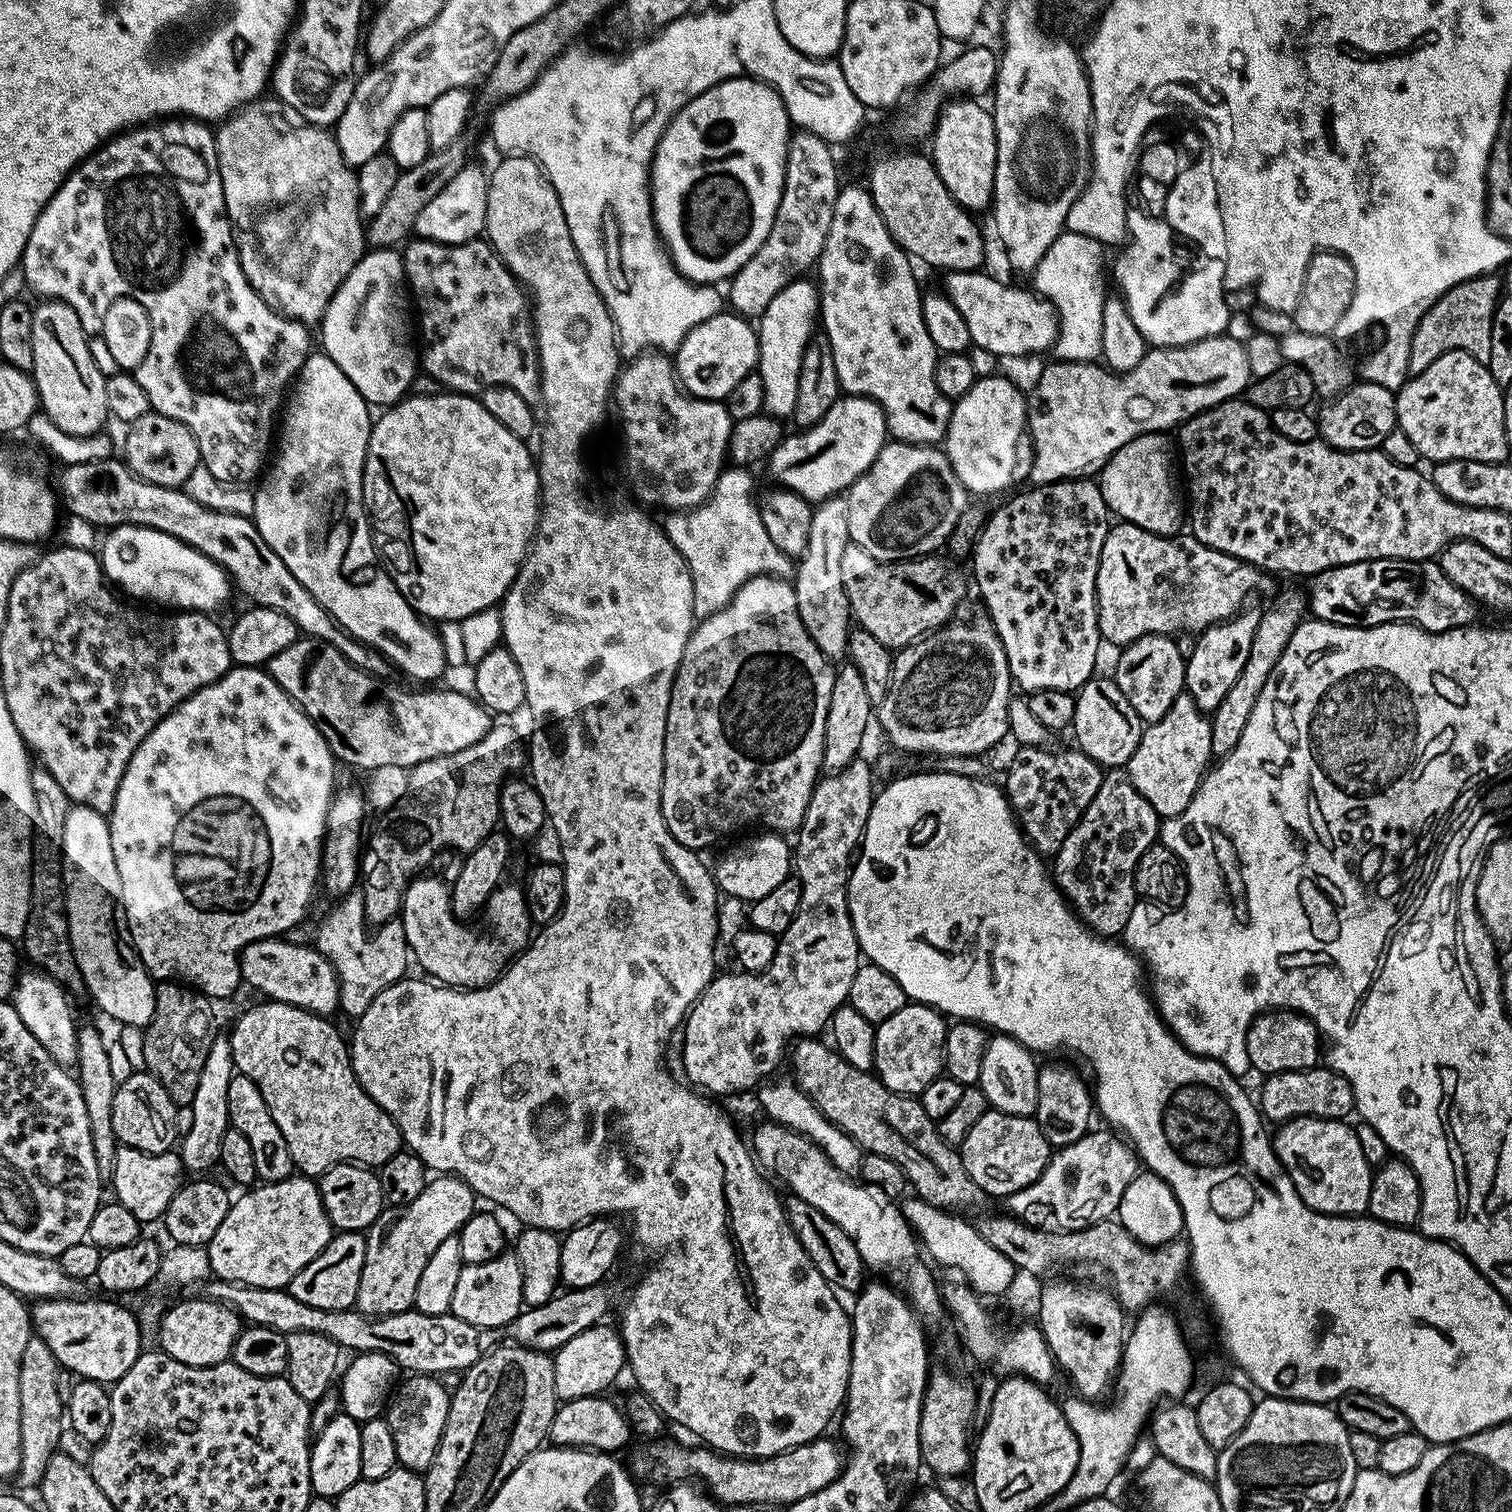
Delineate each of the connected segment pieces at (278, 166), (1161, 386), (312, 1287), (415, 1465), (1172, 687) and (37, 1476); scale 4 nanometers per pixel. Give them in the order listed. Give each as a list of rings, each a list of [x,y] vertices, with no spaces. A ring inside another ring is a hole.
[[[257,98],[251,104],[244,105],[243,108],[237,108],[231,116],[227,117],[219,125],[220,129],[215,129],[214,139],[216,142],[216,157],[218,158],[218,166],[232,170],[232,162],[238,162],[238,158],[252,158],[252,164],[260,164],[260,172],[272,172],[272,184],[270,184],[270,192],[264,196],[264,200],[260,204],[256,204],[252,208],[250,214],[250,222],[248,226],[244,226],[242,230],[234,230],[236,237],[236,249],[240,255],[240,265],[246,274],[246,278],[250,282],[252,289],[262,297],[270,307],[279,312],[281,316],[289,316],[292,320],[296,320],[299,324],[307,324],[316,326],[323,321],[326,310],[330,306],[330,302],[334,298],[334,294],[338,290],[338,286],[342,286],[342,282],[350,274],[353,261],[348,260],[348,256],[344,252],[348,252],[355,242],[356,236],[352,232],[340,232],[348,223],[351,222],[352,216],[358,216],[360,211],[360,178],[354,171],[353,165],[347,164],[342,158],[342,150],[338,150],[338,142],[335,135],[327,127],[309,124],[307,122],[295,122],[291,124],[284,115],[286,109],[279,100],[275,98]]]
[[[1229,334],[1211,336],[1202,338],[1193,344],[1181,344],[1179,346],[1152,346],[1145,351],[1142,362],[1134,366],[1128,372],[1113,374],[1103,363],[1089,362],[1087,360],[1056,360],[1048,364],[1040,372],[1040,377],[1036,380],[1036,385],[1029,391],[1026,396],[1028,405],[1028,415],[1026,417],[1026,432],[1030,437],[1032,435],[1032,481],[1033,485],[1056,484],[1060,480],[1083,480],[1085,478],[1095,477],[1108,464],[1109,458],[1122,446],[1126,446],[1134,438],[1145,434],[1164,434],[1167,428],[1172,430],[1179,429],[1181,424],[1185,424],[1190,418],[1194,418],[1200,412],[1210,410],[1219,404],[1225,404],[1227,400],[1234,400],[1243,397],[1248,391],[1249,384],[1252,383],[1253,377],[1250,370],[1247,350],[1243,339],[1235,340]]]
[[[337,1231],[324,1247],[322,1254],[305,1266],[290,1283],[287,1291],[306,1306],[322,1311],[351,1309],[356,1303],[358,1282],[362,1278],[362,1266],[366,1262],[366,1239],[359,1232]]]
[[[412,1374],[407,1378],[409,1380],[401,1379],[395,1385],[386,1404],[386,1419],[390,1434],[394,1434],[397,1465],[423,1474],[434,1462],[434,1454],[442,1439],[442,1430],[446,1430],[446,1414],[452,1405],[452,1398],[449,1389],[444,1389],[444,1380],[435,1375]]]
[[[1143,636],[1133,644],[1123,645],[1121,652],[1124,653],[1117,658],[1114,673],[1118,690],[1126,694],[1126,702],[1134,706],[1141,720],[1151,722],[1162,718],[1162,714],[1166,714],[1166,710],[1174,706],[1174,698],[1178,698],[1185,691],[1185,653],[1178,650],[1172,636]]]
[[[33,1334],[22,1350],[19,1371],[19,1401],[21,1403],[21,1466],[18,1480],[35,1489],[46,1474],[50,1458],[56,1455],[59,1434],[66,1427],[66,1404],[58,1394],[58,1378],[62,1374],[60,1363],[54,1358],[50,1346],[42,1337]]]

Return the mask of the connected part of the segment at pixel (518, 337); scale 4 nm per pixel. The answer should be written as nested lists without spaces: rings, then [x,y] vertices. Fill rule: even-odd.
[[[416,238],[403,249],[402,255],[404,279],[414,301],[415,315],[416,312],[420,315],[418,340],[422,347],[418,360],[423,375],[425,372],[430,379],[445,384],[448,387],[445,389],[456,394],[479,394],[490,386],[510,386],[510,390],[518,390],[528,404],[535,405],[540,399],[540,359],[536,357],[530,297],[487,239],[477,238],[465,244],[439,244]]]

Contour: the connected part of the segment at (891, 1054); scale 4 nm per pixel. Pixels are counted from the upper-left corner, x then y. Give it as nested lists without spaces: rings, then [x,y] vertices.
[[[904,1004],[898,1014],[876,1025],[872,1055],[875,1075],[890,1091],[919,1097],[926,1086],[944,1072],[944,1043],[948,1029],[945,1017],[929,1004]]]

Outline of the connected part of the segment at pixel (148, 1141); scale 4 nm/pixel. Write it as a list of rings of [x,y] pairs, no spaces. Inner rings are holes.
[[[147,1070],[133,1071],[132,1076],[117,1083],[116,1086],[113,1113],[110,1115],[113,1123],[113,1134],[123,1147],[133,1148],[146,1154],[162,1154],[163,1152],[173,1151],[178,1140],[178,1132],[176,1136],[176,1112],[178,1112],[178,1105],[172,1101],[168,1091],[161,1086],[151,1072]]]

